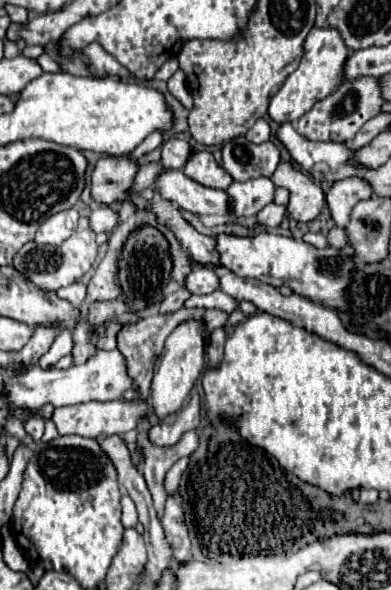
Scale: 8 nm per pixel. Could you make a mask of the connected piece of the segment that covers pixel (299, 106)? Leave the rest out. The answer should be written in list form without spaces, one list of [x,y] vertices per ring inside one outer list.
[[[313,27],[305,41],[305,55],[299,67],[285,79],[281,89],[273,95],[269,103],[269,117],[277,123],[295,123],[301,115],[305,115],[319,99],[325,99],[343,83],[343,63],[349,55],[341,35],[337,29],[319,29]]]

